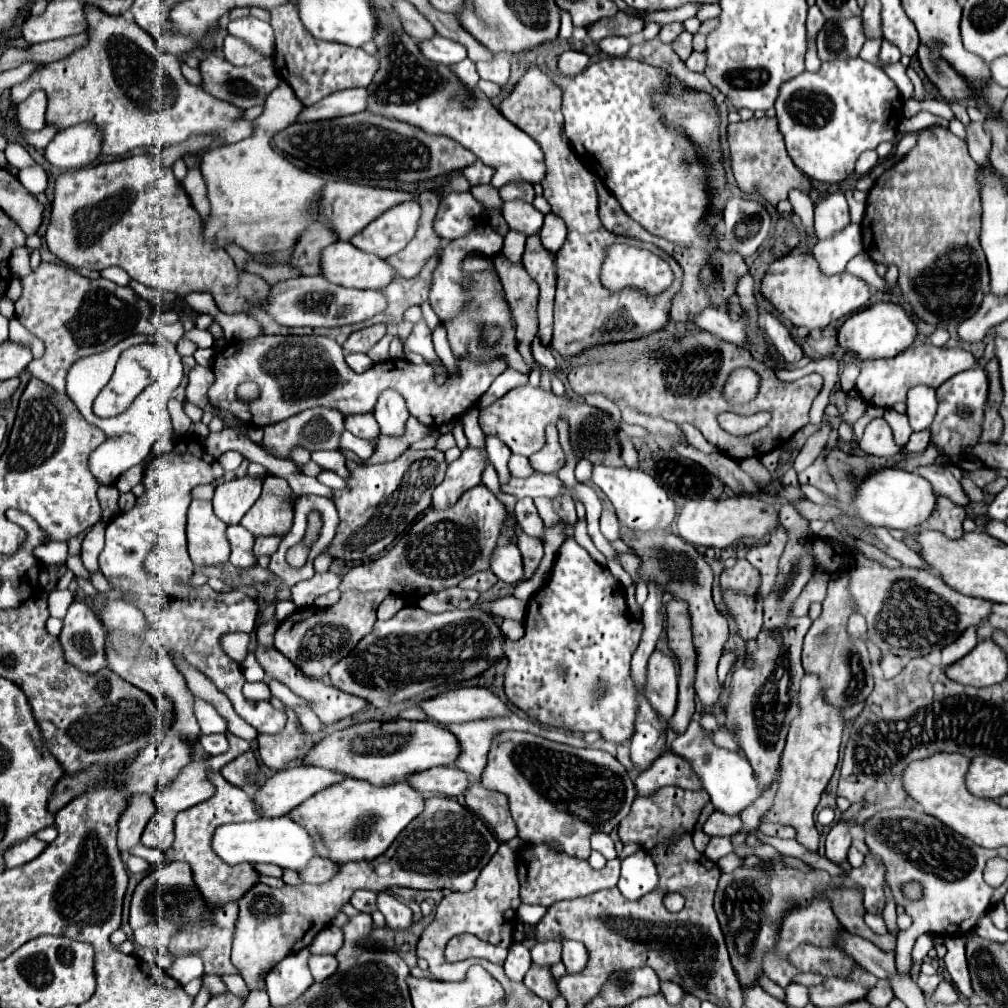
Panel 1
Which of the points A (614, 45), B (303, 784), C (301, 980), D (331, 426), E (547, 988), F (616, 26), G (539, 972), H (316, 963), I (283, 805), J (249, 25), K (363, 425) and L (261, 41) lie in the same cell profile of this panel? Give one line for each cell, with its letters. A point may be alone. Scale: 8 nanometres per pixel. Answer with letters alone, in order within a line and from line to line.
A
B I
C
D
E G
F
H
J L
K

